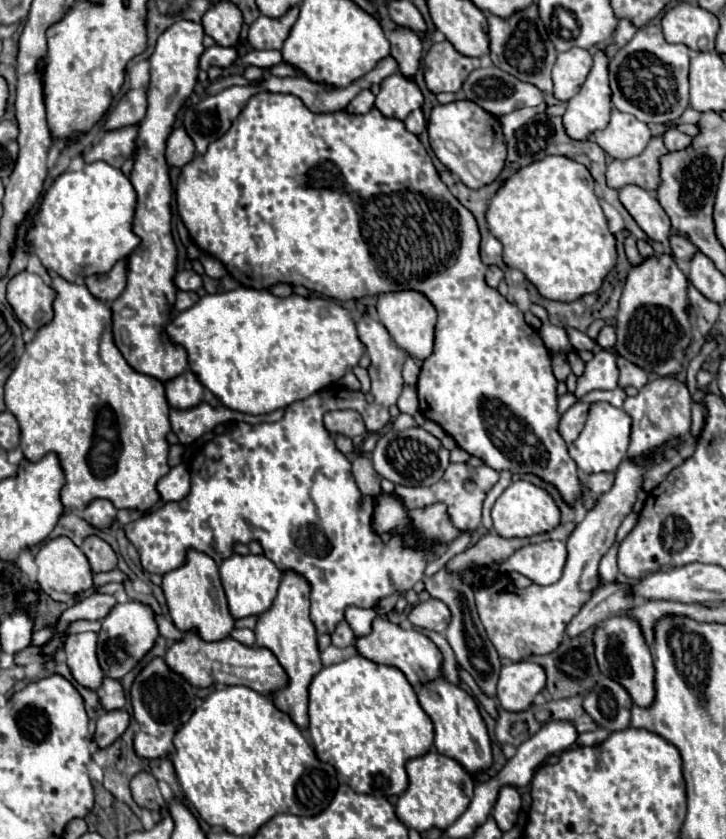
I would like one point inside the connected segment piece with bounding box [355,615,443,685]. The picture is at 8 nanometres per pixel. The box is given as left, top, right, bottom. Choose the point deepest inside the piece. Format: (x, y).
(417, 656)

